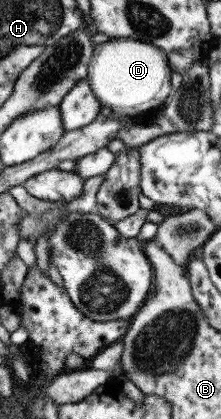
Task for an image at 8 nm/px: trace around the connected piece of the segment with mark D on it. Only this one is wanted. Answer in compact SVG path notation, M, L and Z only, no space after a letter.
M112 38L107 43L94 45L86 78L102 108L110 108L114 115L133 117L140 113L150 115L164 105L170 95L171 72L168 58L162 49L132 38Z

